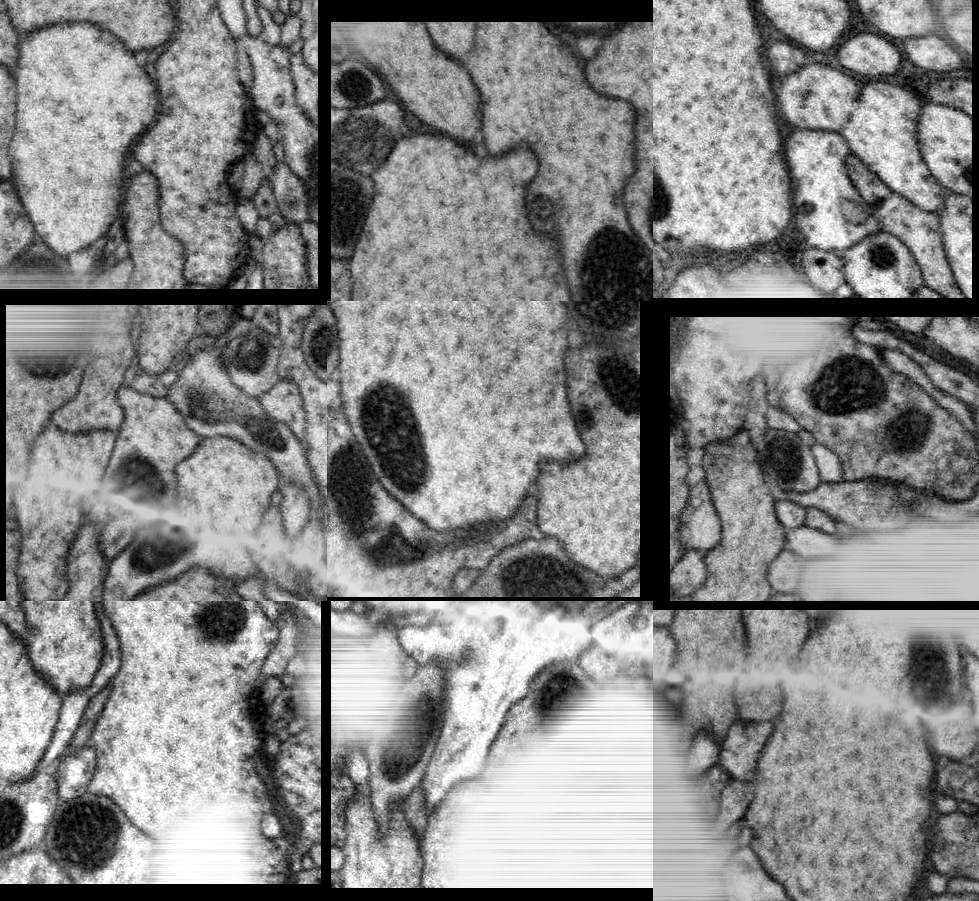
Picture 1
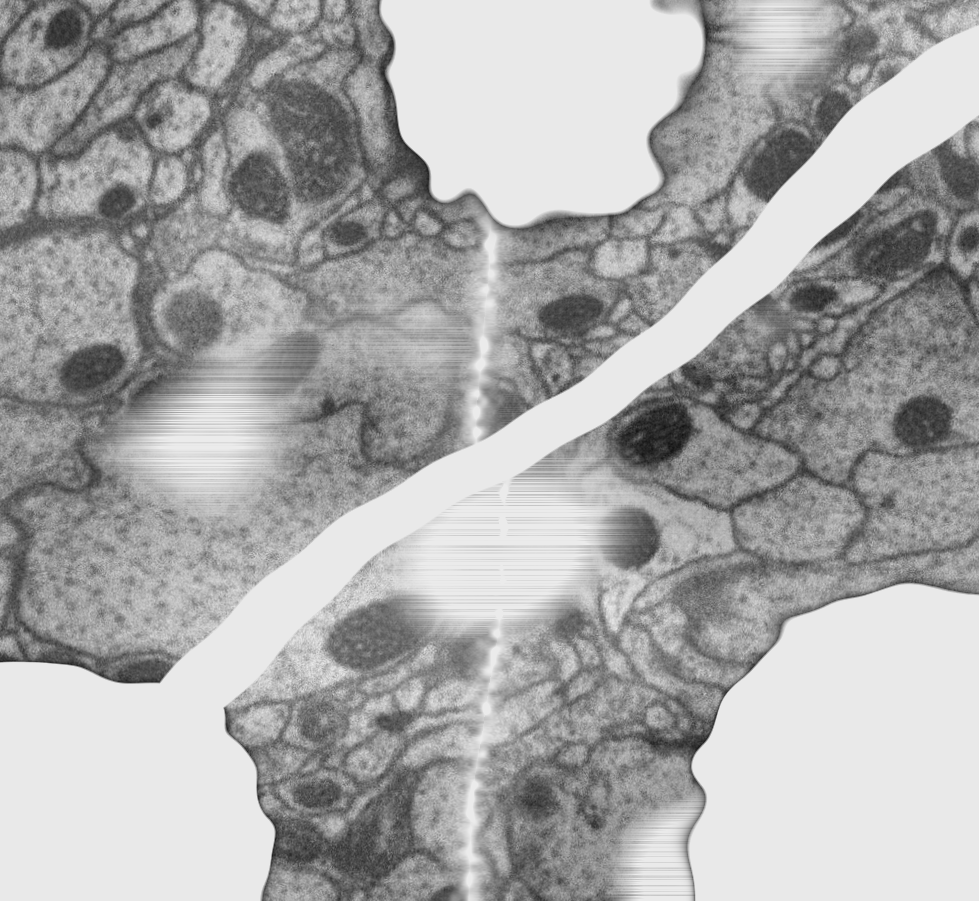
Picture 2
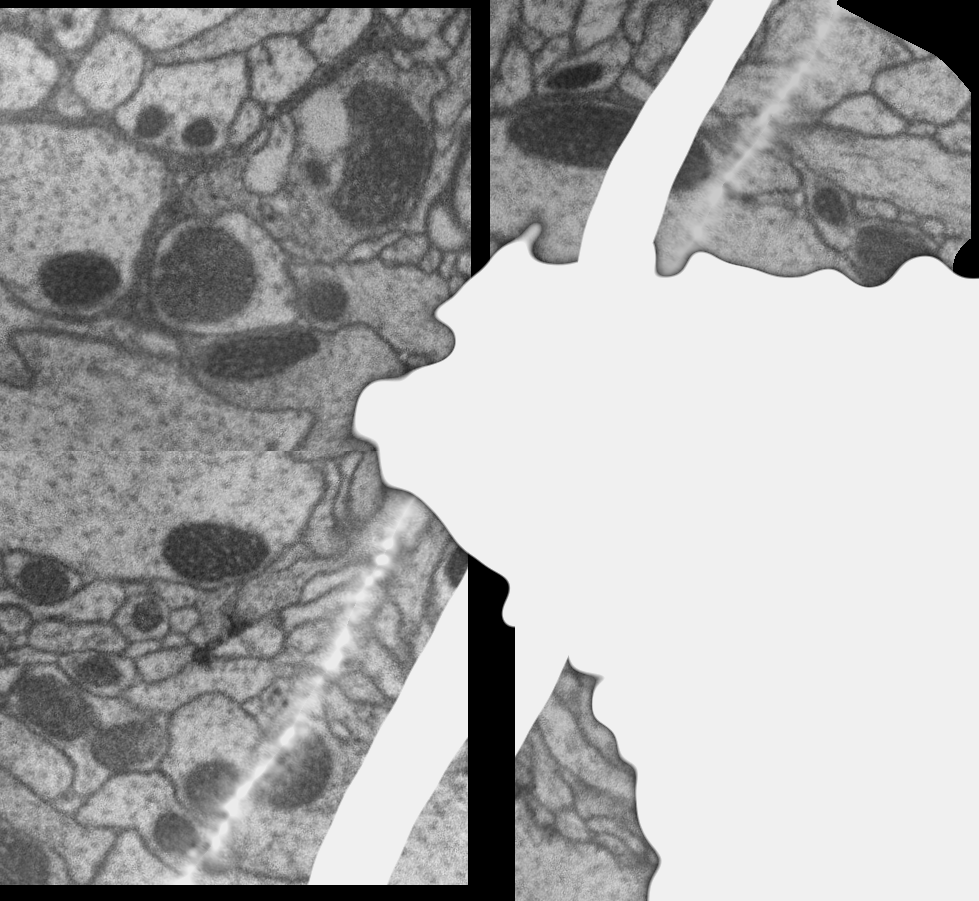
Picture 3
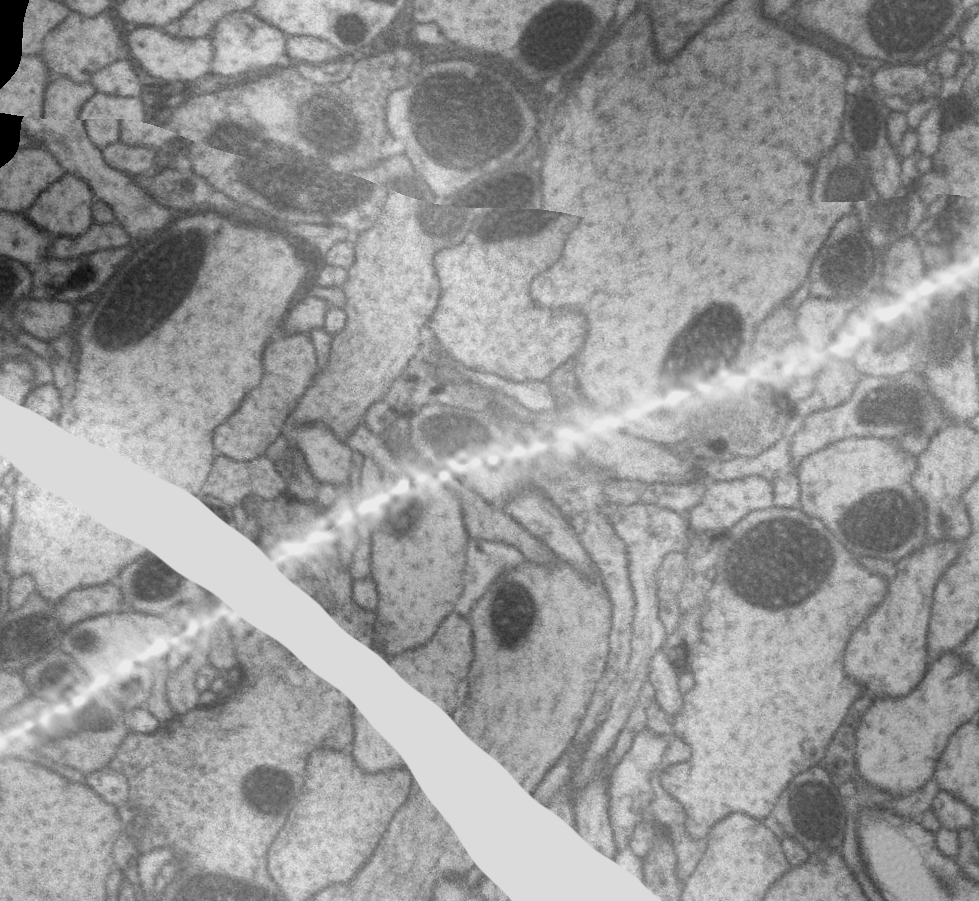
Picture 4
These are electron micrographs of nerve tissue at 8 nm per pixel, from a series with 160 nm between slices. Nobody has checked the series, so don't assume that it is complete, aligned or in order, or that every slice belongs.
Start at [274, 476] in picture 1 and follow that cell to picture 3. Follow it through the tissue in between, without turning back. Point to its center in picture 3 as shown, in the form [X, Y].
[210, 737]

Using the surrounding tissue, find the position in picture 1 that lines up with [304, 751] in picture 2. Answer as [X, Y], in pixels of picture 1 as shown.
[301, 331]

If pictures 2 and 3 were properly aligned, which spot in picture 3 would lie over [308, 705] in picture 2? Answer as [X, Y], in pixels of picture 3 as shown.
[142, 596]

